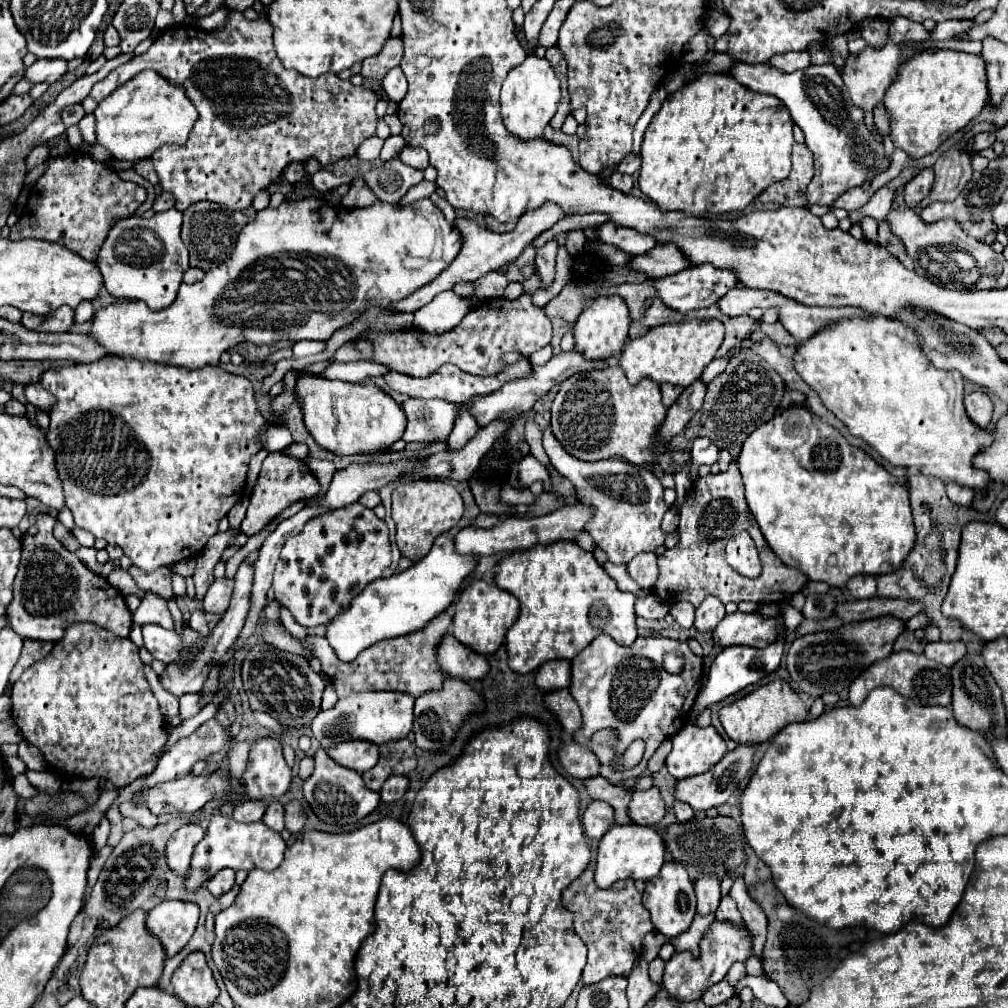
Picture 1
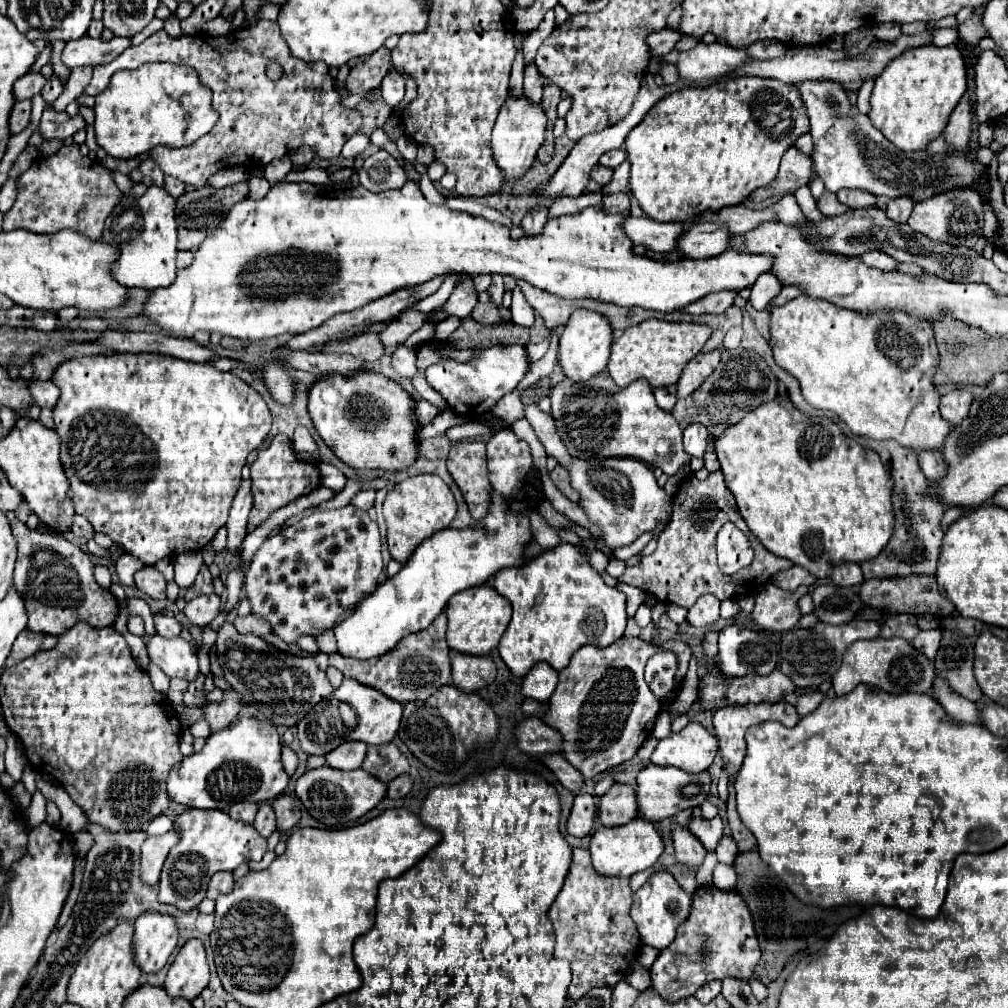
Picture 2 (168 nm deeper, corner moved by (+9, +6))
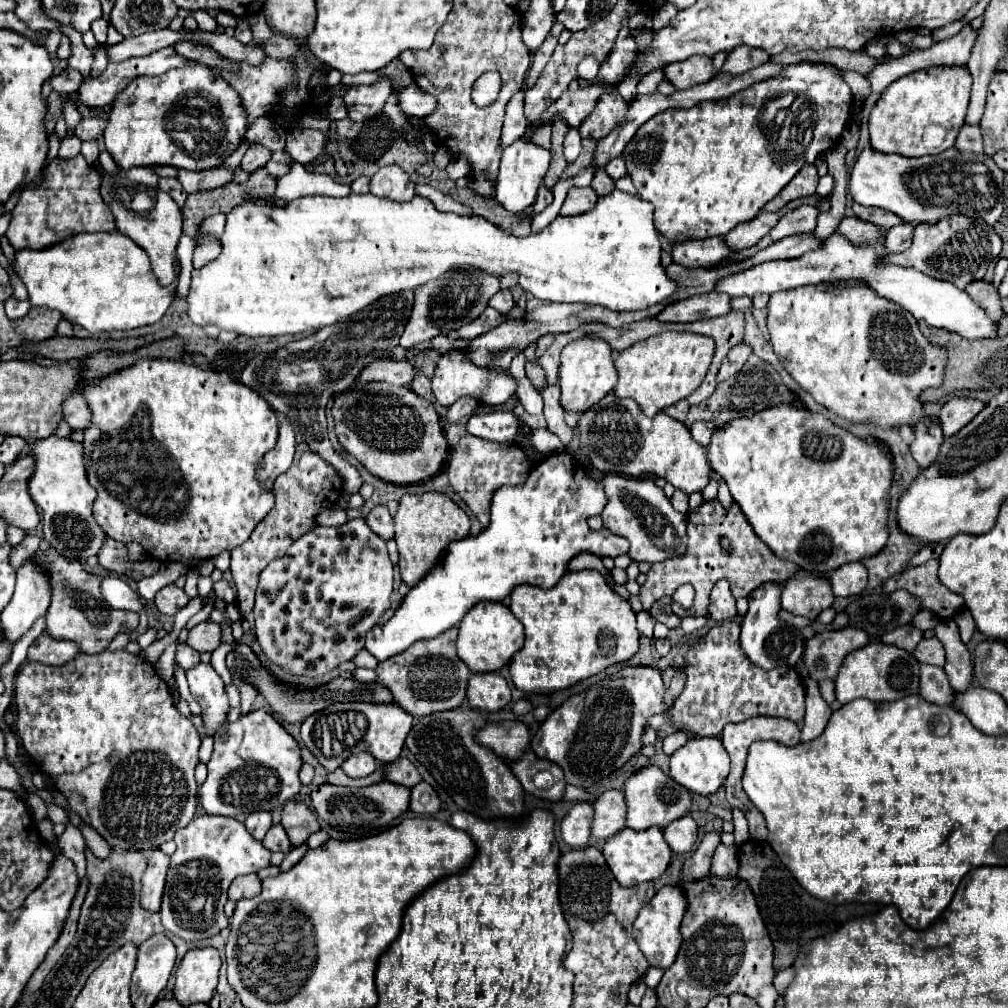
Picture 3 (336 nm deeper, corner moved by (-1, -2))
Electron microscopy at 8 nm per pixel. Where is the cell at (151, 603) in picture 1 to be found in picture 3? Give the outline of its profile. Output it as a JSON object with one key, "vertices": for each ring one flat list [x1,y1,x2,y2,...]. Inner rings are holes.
{"vertices":[[176,643,176,663,184,669,184,671,188,671,188,669,192,669,192,667,196,667,198,663,200,663,200,653,196,653,194,649,188,649,188,645,186,643]]}

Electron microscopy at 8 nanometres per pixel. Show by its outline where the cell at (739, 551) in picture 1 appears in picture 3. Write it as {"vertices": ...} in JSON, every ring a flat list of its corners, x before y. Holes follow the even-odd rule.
{"vertices":[[718,581,710,593,710,607,708,607,708,621,722,623,736,617,736,599,730,593,728,581]]}

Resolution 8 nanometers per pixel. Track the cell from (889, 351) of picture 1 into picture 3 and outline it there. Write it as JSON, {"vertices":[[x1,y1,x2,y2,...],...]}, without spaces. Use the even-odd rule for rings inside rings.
{"vertices":[[808,285,792,291,772,293,768,301,768,331,774,353,784,363,784,369,794,381,804,387,818,403,832,413,850,421,874,421,882,429,898,425,916,425,926,417,918,395,928,387,942,383,946,349,938,349,920,333,912,313,888,301,876,297,866,287,834,287,834,285]]}

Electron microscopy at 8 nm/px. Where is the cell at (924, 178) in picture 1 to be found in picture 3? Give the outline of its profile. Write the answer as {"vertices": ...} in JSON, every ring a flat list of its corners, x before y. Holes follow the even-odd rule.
{"vertices":[[904,223,904,225,896,225,890,231,886,231,886,237,884,237,886,255,896,255,896,253,906,251,912,241,912,229,914,227,910,223]]}

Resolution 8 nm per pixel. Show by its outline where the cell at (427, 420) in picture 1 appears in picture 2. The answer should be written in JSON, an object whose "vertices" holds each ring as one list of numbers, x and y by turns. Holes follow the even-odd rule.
{"vertices":[[418,399,416,401,416,407,414,407,414,421,418,425,418,429,424,429,436,415,438,415,438,409,434,405,430,405,428,401,424,399]]}

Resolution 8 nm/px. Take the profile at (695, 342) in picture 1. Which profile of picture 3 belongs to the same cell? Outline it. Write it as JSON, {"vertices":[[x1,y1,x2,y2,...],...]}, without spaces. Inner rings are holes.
{"vertices":[[664,331,648,341,640,341,616,355,618,383,614,387,616,397,634,399,646,417,654,417,658,411,678,403,692,395,706,377,714,355,714,341,696,333]]}

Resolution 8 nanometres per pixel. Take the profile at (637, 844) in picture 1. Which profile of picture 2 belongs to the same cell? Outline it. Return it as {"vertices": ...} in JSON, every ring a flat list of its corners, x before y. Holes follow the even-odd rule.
{"vertices":[[636,817,626,825,618,825,618,827,596,827,596,831,592,833,592,841,590,841,590,855,592,855,592,865,600,875,608,875,608,877,630,877,638,871,650,869,656,859,662,855,664,845,662,845,662,837,656,831,654,823,648,821,646,817]]}

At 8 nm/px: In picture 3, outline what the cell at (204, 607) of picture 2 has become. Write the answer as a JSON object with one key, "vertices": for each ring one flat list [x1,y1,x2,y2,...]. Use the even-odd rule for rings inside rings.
{"vertices":[[204,621,200,625,196,625,190,633,188,633,188,639,186,643,196,649,198,653,204,653,204,651,214,651,218,645,220,645,220,625,214,623,214,621]]}

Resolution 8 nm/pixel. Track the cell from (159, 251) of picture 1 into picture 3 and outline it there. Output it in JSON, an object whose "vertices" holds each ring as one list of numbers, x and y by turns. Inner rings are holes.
{"vertices":[[98,165,98,173,102,177,100,195,102,201,112,209,116,229,146,249,156,279,162,285,170,285,178,277,174,267,174,255,178,239,182,235,180,207,172,197,168,197,168,193,164,193,158,187,158,175,150,167,132,167,132,169,118,169,116,173,106,173,102,165]]}

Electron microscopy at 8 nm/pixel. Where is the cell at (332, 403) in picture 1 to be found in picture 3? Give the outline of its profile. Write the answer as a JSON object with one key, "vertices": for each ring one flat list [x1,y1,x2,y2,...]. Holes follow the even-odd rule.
{"vertices":[[368,383,364,389,338,395,332,415,338,441,344,449,382,481,412,485,428,481,444,469,450,447,440,417,434,405,416,395,410,387]]}

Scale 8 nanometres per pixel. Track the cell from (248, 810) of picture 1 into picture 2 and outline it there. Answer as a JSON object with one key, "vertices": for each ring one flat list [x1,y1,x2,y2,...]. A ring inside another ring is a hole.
{"vertices":[[238,803,238,805,232,805,228,813,230,813,232,819,244,821,244,823,252,823,254,815,256,815,256,809,258,809,256,803]]}

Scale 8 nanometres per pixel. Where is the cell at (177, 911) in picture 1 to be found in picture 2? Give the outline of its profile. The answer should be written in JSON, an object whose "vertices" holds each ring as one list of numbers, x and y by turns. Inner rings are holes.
{"vertices":[[146,911,134,921,134,959,142,967,142,973,154,973,162,969,172,955,178,941,178,923,172,915]]}

